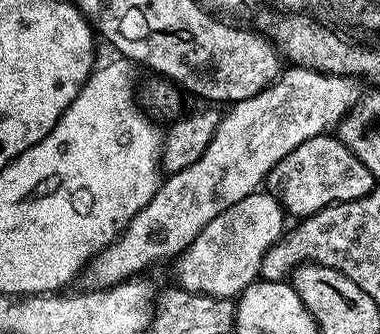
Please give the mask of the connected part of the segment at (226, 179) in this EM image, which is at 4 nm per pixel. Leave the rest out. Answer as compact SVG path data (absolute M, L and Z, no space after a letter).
M286 66L267 89L232 104L220 116L207 149L193 165L168 176L123 234L89 260L83 279L97 289L140 276L160 259L180 256L219 213L239 205L266 182L266 175L297 146L339 124L361 95L352 76L323 74L310 67Z

